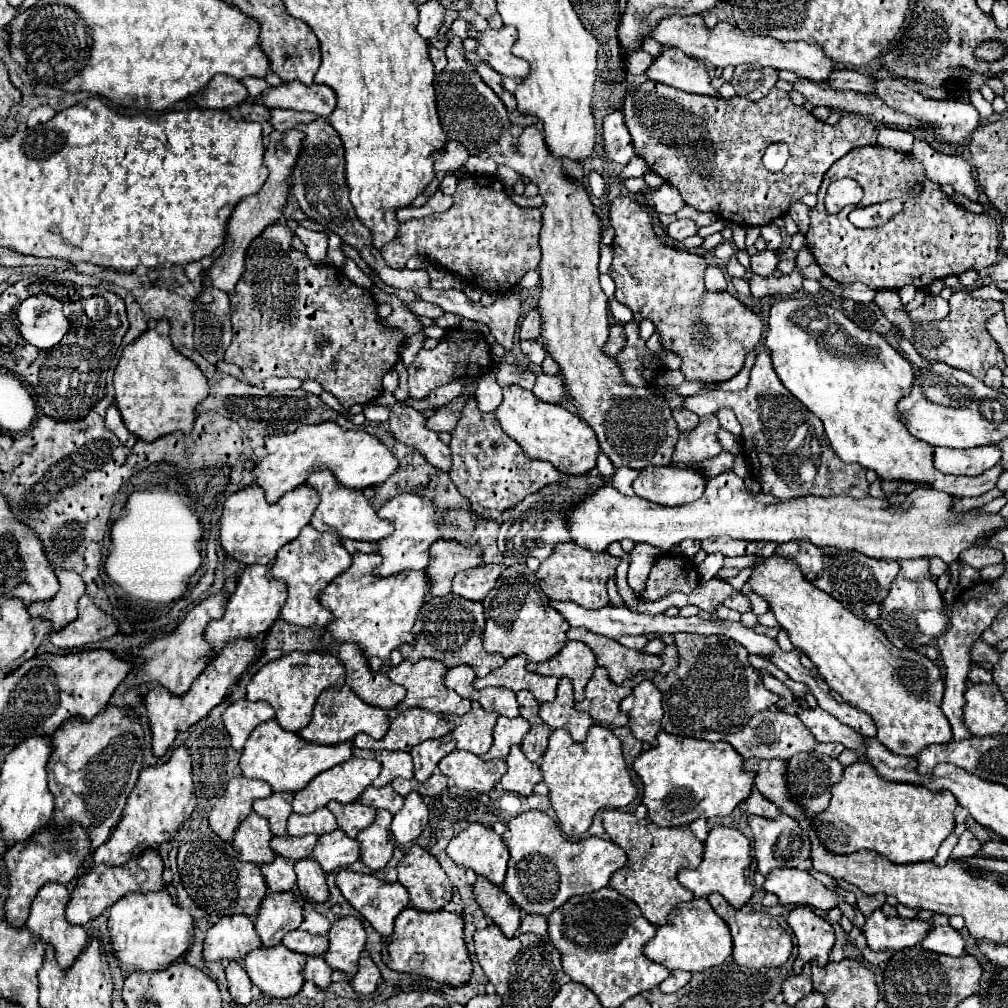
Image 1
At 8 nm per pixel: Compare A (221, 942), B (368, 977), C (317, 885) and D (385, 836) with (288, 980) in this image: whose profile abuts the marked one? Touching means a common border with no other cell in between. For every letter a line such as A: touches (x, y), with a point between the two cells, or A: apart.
A: touches (251, 950)
B: apart
C: apart
D: apart

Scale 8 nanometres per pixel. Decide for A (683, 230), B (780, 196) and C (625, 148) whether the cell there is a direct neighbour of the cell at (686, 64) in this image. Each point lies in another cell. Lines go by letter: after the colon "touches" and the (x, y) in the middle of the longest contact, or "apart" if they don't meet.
A: apart
B: touches (681, 89)
C: apart

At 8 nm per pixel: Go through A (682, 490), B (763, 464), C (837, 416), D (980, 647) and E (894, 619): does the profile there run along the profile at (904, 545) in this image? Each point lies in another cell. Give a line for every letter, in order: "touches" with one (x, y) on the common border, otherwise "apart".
A: touches (674, 505)
B: touches (812, 494)
C: touches (937, 489)
D: apart
E: touches (913, 558)

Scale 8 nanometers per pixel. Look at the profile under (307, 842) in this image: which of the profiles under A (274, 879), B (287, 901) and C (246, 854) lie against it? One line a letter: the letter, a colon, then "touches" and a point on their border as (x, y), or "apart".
A: touches (286, 857)
B: apart
C: touches (271, 846)

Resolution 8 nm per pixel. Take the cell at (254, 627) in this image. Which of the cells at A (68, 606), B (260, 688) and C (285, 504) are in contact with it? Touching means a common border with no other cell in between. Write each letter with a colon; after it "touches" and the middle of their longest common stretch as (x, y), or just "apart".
A: apart
B: apart
C: touches (259, 564)

